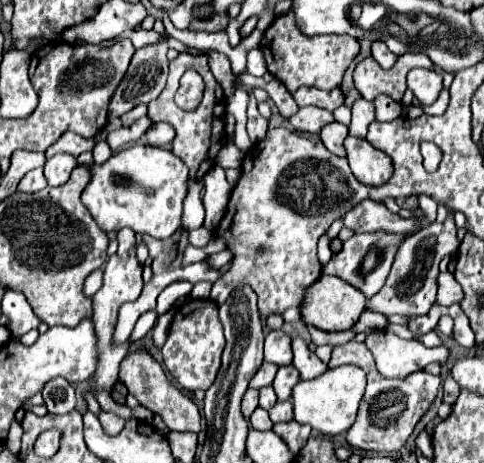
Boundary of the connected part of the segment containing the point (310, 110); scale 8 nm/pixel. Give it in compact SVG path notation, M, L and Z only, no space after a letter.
M308 106L308 108L300 108L292 118L290 124L298 130L298 132L308 132L308 134L320 134L324 124L334 122L334 116L328 110L316 108L316 106Z

